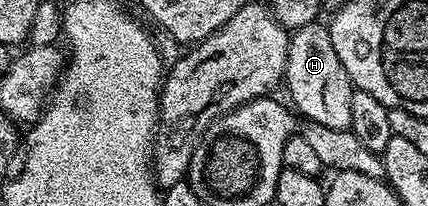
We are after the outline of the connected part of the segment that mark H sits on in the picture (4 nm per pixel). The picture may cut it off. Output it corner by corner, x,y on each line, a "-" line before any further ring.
323,23
307,24
291,33
283,83
286,88
288,84
288,92
293,100
291,103
301,117
305,116
305,121
321,124
330,130
351,129
350,98
354,85
346,74
346,66
342,66
342,58
338,58
338,50
334,50
334,42
330,42
330,34

